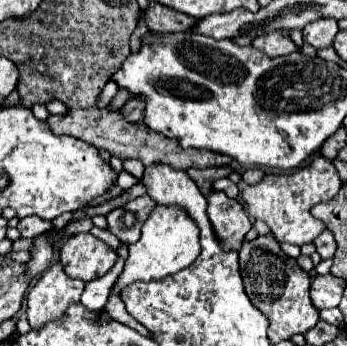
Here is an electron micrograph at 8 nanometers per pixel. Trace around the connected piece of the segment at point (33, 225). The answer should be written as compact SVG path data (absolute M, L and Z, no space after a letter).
M27 216L27 218L19 220L19 226L17 226L17 230L21 232L23 238L35 238L37 234L43 234L43 232L47 232L51 228L53 228L51 222L43 220L39 216Z

